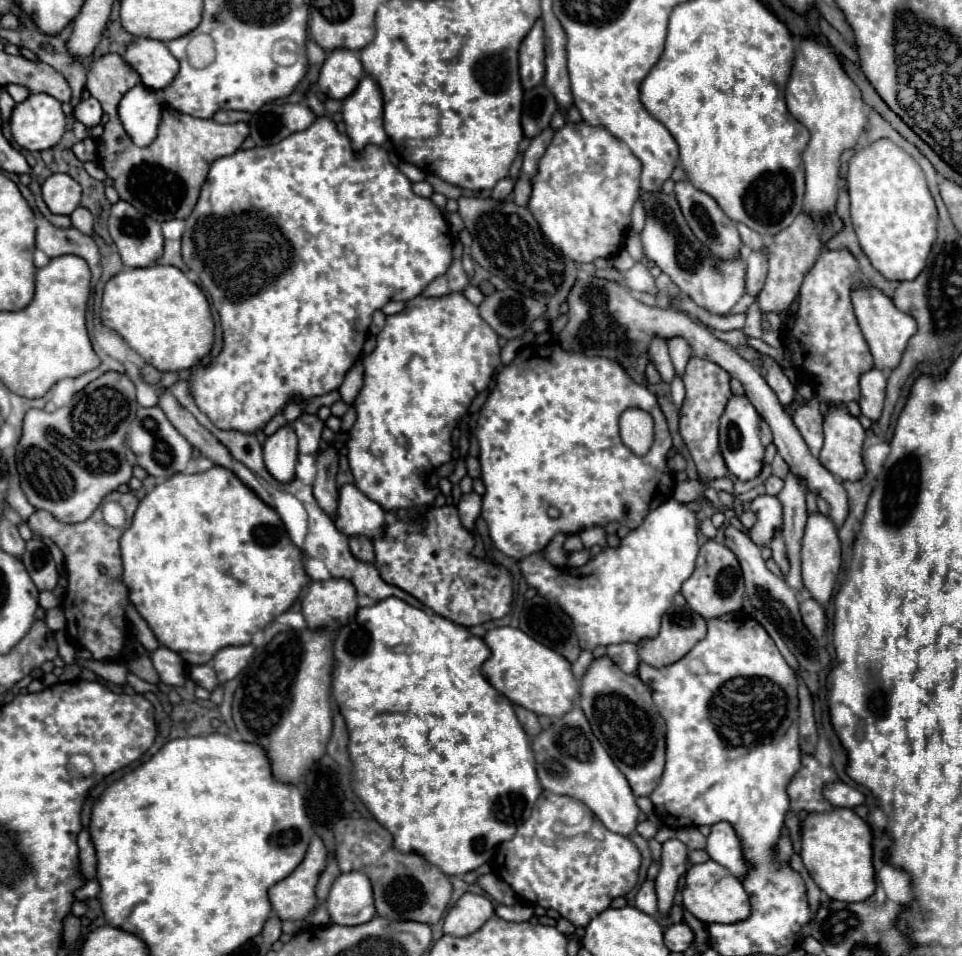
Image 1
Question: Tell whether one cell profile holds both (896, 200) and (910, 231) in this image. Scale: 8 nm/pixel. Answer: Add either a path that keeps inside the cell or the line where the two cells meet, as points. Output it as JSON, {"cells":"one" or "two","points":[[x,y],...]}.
{"cells":"one","points":[[898,214]]}

